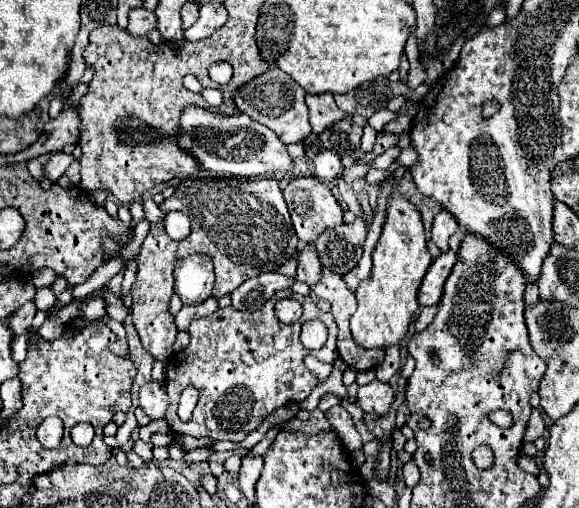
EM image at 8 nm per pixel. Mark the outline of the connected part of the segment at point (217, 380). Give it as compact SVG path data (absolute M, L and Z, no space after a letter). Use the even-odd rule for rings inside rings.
M291 289L277 291L277 295L273 295L257 311L237 311L235 307L217 309L213 315L193 321L189 325L189 333L191 343L167 361L165 383L171 403L167 423L175 433L191 437L243 441L269 413L273 413L275 407L301 403L315 389L317 379L303 365L305 355L313 355L325 363L333 363L339 357L335 347L337 325L333 315L319 311L311 297L301 297ZM283 297L297 299L303 305L303 315L297 323L285 325L277 319L273 305ZM309 319L319 319L329 329L327 343L317 351L305 349L299 341L301 325ZM189 385L199 391L199 403L193 411L193 419L183 423L177 415L177 405L181 391Z

